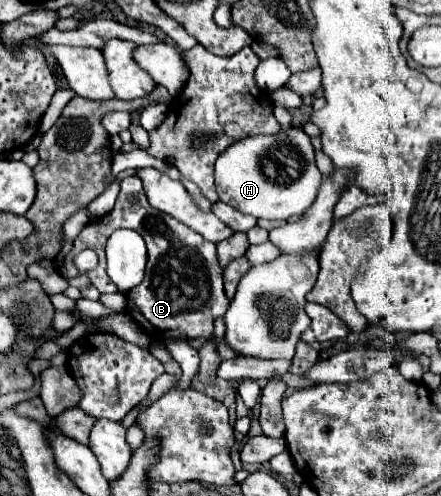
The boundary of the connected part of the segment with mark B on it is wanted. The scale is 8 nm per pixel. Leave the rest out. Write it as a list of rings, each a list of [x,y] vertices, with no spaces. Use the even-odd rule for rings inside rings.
[[[136,177],[122,179],[122,191],[116,199],[112,213],[90,221],[74,239],[74,247],[64,259],[64,277],[66,279],[76,277],[78,271],[72,263],[74,255],[78,255],[82,249],[92,249],[98,255],[98,265],[92,271],[88,271],[88,277],[92,285],[102,293],[114,293],[116,285],[106,275],[106,257],[102,247],[118,227],[126,227],[140,233],[148,247],[148,265],[144,281],[126,295],[128,301],[134,303],[134,307],[128,305],[130,317],[140,327],[144,327],[146,335],[150,335],[152,339],[186,339],[186,337],[210,339],[214,331],[214,321],[218,317],[224,317],[230,303],[224,295],[222,267],[218,263],[216,245],[206,241],[202,235],[194,233],[190,227],[176,221],[168,213],[160,213],[158,209],[154,209],[146,199],[140,179]],[[158,257],[184,257],[184,259],[158,259]]]

